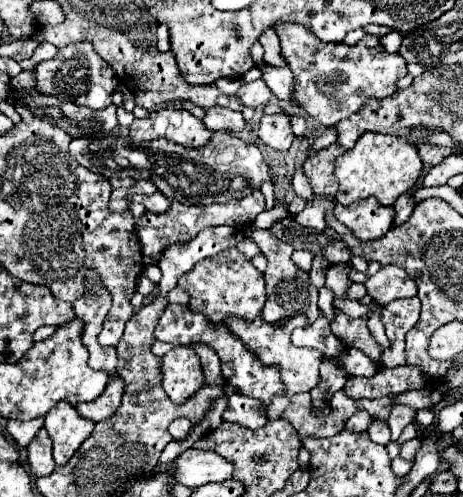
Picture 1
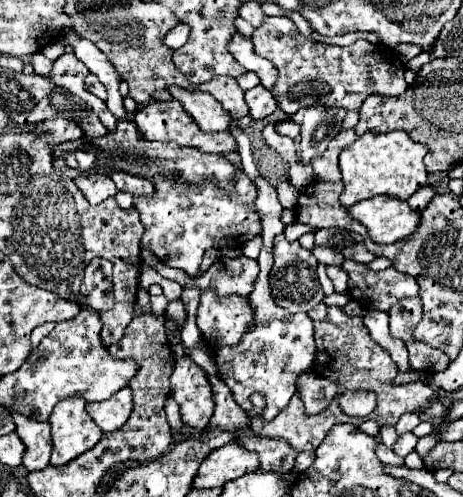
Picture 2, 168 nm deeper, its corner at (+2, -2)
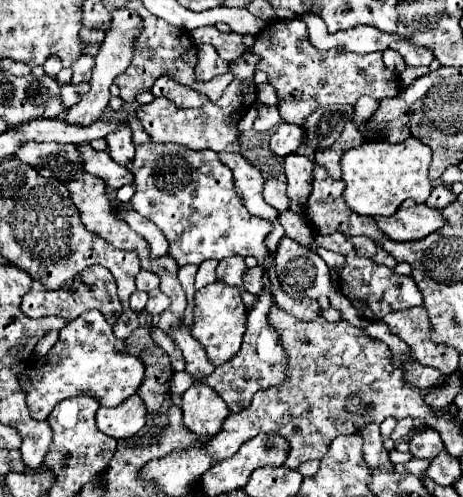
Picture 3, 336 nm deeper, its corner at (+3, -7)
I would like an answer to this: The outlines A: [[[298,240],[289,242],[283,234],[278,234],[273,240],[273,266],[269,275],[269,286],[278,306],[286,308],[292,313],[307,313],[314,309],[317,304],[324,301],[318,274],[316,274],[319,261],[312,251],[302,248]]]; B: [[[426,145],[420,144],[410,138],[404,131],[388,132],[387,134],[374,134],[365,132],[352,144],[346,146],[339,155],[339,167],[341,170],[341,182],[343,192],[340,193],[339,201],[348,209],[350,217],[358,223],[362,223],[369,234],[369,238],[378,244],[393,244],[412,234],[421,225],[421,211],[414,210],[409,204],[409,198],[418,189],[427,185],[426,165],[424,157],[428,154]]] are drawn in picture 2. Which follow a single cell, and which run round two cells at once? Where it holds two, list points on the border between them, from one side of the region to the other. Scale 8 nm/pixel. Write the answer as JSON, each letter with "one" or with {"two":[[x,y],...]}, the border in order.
{"A":"one","B":{"two":[[408,201],[381,194],[358,201],[348,209]]}}

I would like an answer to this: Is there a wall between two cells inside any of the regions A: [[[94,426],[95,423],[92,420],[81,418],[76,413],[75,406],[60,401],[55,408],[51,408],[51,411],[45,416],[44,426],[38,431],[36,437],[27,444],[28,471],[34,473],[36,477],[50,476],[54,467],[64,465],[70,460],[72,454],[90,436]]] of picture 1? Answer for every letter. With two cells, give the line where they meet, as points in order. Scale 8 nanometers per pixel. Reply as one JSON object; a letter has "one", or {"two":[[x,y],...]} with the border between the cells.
{"A":{"two":[[44,427],[51,439],[51,454],[56,465]]}}

